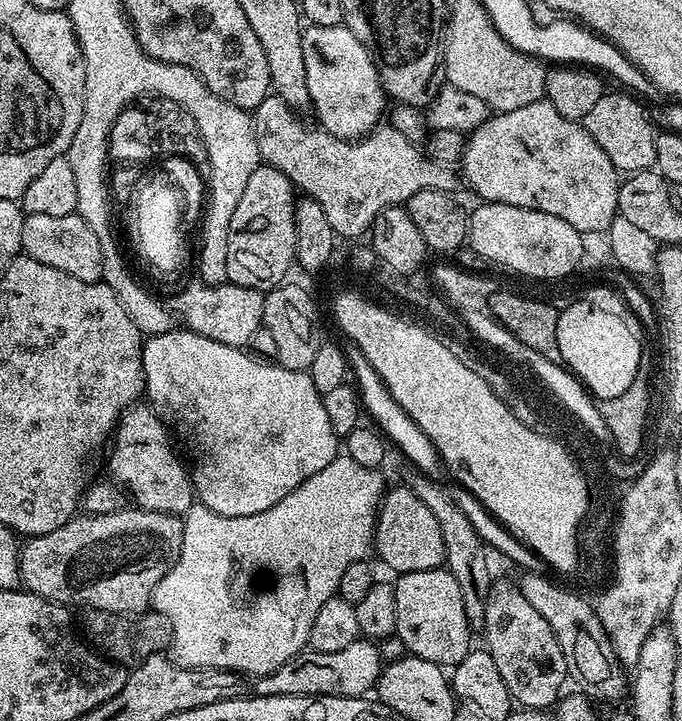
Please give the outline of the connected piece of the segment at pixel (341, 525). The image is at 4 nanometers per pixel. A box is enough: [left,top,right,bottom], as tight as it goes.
[150,454,386,678]

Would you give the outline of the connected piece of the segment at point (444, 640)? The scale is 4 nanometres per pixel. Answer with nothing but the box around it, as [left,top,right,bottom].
[394,567,473,666]

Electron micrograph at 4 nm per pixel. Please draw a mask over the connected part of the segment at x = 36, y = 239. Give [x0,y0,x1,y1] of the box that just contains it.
[20,214,104,284]

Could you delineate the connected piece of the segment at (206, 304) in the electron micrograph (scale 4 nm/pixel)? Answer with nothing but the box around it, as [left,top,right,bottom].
[180,282,264,348]

